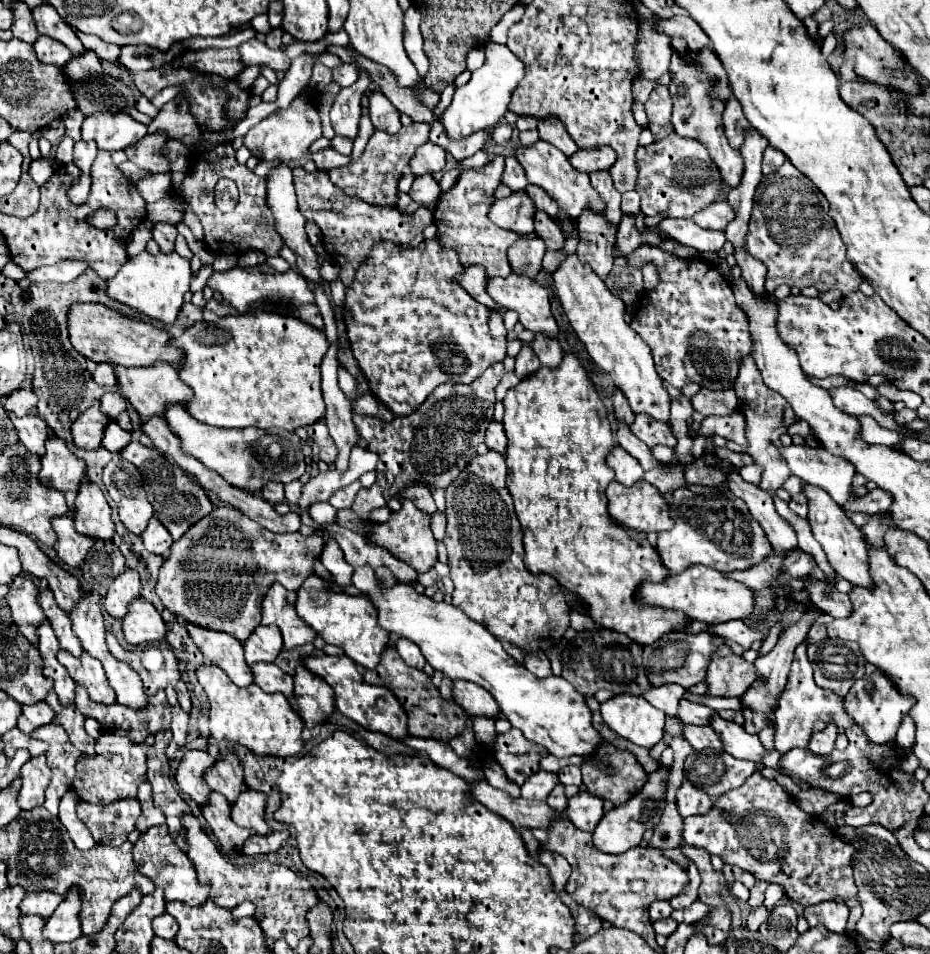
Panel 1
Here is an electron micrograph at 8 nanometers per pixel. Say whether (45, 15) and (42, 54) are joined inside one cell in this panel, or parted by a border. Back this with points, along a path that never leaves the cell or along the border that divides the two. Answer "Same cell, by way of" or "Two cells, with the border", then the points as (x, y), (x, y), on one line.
Two cells, with the border (40, 35), (47, 35), (52, 39), (55, 38), (55, 40), (62, 42), (62, 45), (67, 46), (74, 55)

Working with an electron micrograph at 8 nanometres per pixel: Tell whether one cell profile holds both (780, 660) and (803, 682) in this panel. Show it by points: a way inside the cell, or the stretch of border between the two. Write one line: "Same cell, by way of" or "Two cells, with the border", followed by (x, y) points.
Two cells, with the border (772, 721), (780, 697), (785, 693), (796, 647), (805, 641), (809, 628), (814, 623)

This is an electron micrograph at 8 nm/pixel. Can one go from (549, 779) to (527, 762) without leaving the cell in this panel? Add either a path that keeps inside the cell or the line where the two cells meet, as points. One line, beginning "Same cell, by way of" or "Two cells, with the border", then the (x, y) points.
Two cells, with the border (520, 787), (525, 783), (526, 779), (529, 779), (534, 773), (538, 772), (538, 769), (540, 769)

